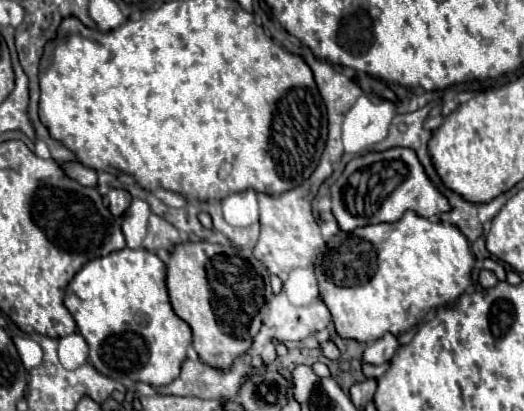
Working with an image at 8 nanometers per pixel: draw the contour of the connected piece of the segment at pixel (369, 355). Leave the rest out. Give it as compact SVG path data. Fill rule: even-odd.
M385 334L375 342L369 342L363 354L363 360L369 364L385 364L389 362L399 348L399 340L393 334Z

